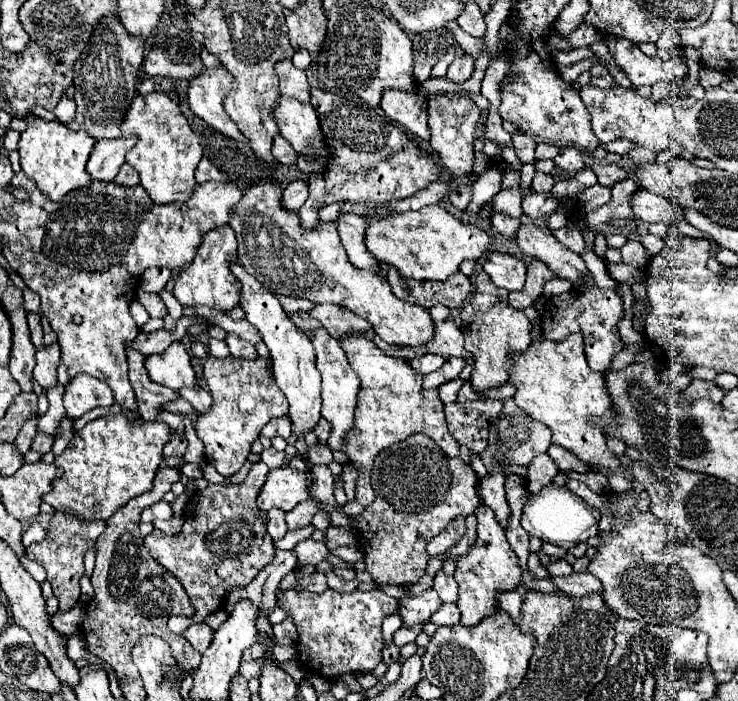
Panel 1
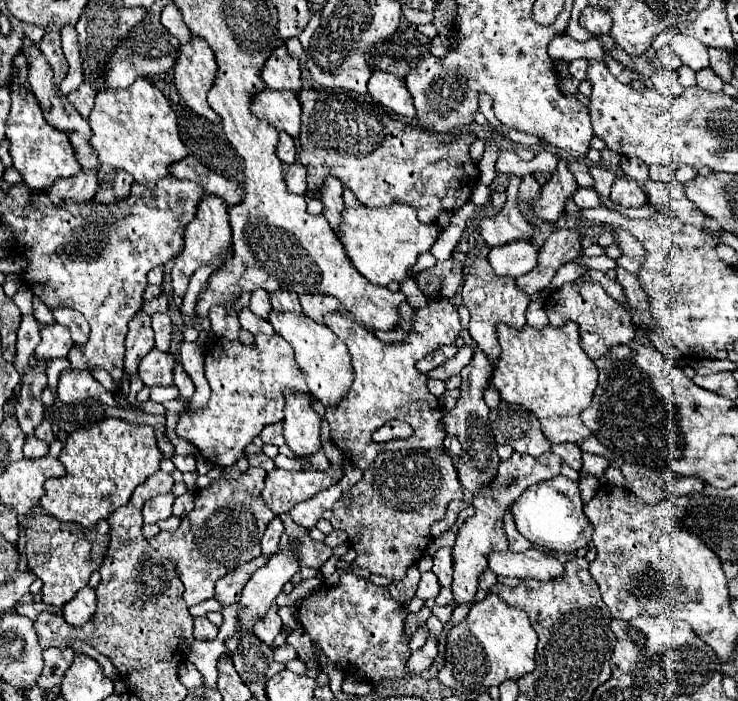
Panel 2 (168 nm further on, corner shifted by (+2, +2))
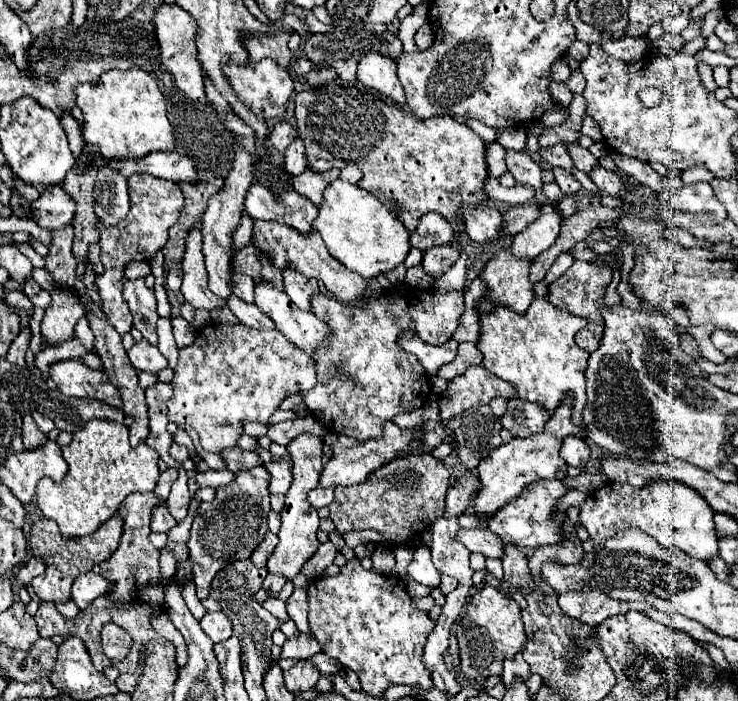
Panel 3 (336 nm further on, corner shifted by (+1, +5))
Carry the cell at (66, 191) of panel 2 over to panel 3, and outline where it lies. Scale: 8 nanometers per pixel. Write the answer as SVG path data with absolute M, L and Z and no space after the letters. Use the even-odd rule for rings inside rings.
M59 185L49 187L45 193L41 193L41 197L35 203L31 203L33 221L47 231L63 229L73 219L75 213L73 205L75 203L71 203L71 197L63 193Z

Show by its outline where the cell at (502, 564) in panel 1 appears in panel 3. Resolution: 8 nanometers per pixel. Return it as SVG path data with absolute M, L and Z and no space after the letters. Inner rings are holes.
M567 393L563 397L563 403L557 407L557 411L551 415L549 423L545 425L545 431L541 431L539 435L533 435L533 437L527 437L527 439L513 437L509 443L503 443L501 447L493 449L487 455L487 459L483 459L479 463L477 473L481 479L481 491L477 493L477 497L473 501L477 513L495 513L505 503L511 503L513 499L517 499L523 493L523 489L535 481L567 477L567 463L559 455L561 443L569 435L583 435L587 431L585 425L581 427L571 421L571 413L573 413L571 401L573 401L573 395Z

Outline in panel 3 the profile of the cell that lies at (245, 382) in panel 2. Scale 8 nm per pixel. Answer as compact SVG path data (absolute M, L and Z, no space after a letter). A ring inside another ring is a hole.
M209 323L195 333L193 345L179 349L179 363L171 381L173 397L167 401L167 417L179 427L197 431L205 451L221 453L223 449L237 445L237 439L243 433L243 421L259 421L265 425L287 395L307 391L315 381L313 359L295 347L281 331L255 331L241 323Z

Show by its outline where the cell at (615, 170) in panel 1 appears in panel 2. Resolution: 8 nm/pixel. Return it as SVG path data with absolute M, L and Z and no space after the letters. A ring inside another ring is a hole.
M570 160L570 172L574 174L574 178L578 180L578 186L592 186L594 184L594 178L590 176L590 166L584 164L584 162L578 162L578 160Z

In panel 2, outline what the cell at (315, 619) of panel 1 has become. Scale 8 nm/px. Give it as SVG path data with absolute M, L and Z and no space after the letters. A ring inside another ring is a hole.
M344 574L338 586L320 588L298 606L300 626L320 646L322 654L346 672L364 676L370 682L380 678L398 680L406 674L410 650L408 640L402 636L404 618L404 606L392 600L386 586L374 586L356 574Z

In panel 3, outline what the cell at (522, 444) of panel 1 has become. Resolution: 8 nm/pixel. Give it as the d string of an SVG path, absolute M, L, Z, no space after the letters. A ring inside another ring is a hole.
M511 399L507 411L501 417L501 425L513 433L513 437L531 437L543 431L551 413L547 413L539 403Z

